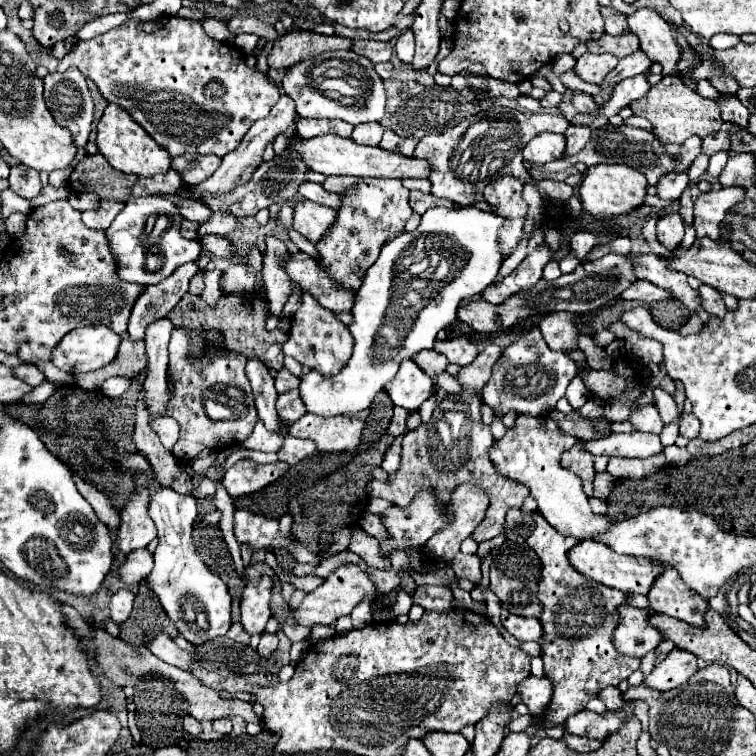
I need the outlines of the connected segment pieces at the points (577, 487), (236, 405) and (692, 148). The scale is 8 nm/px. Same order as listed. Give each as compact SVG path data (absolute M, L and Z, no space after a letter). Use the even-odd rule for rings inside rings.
M520 414L516 428L508 430L506 436L492 446L492 462L498 464L500 474L530 488L530 494L538 502L538 510L548 520L548 524L552 524L560 534L574 536L576 540L584 542L608 532L614 520L604 514L594 514L588 496L582 490L582 480L560 466L562 452L574 446L574 442L576 438L562 434L550 416L534 418Z
M174 328L170 344L168 344L170 366L168 366L166 414L176 418L180 424L180 438L174 446L174 456L180 462L190 462L204 448L212 448L220 452L232 444L244 442L250 436L248 422L256 422L252 390L244 374L246 356L240 352L228 350L224 346L224 336L216 330L206 330L200 334L200 338L206 342L200 356L190 356L188 350L192 346L192 332L186 328ZM206 400L216 400L228 410L240 410L240 412L248 410L248 414L240 414L238 418L228 418L228 420L212 420L206 414Z
M606 124L606 126L600 126L600 128L592 130L590 142L588 142L576 156L572 156L570 160L555 160L546 163L546 165L538 166L525 161L524 165L528 171L538 168L548 172L558 172L565 171L567 168L574 166L576 162L584 162L586 166L596 166L596 164L620 164L620 160L622 160L624 164L628 164L628 166L644 172L646 178L648 178L648 182L650 182L652 186L656 186L660 174L672 172L672 170L674 170L674 172L684 172L684 170L692 164L692 160L702 152L700 146L702 146L702 138L700 138L700 136L690 136L690 138L682 144L682 152L678 154L678 158L672 160L672 156L668 156L668 154L662 150L660 142L656 140L656 136L654 136L652 132L646 132L646 130L640 130L640 128L630 128L630 126L626 126L626 124L616 126L616 128L614 128L612 124Z

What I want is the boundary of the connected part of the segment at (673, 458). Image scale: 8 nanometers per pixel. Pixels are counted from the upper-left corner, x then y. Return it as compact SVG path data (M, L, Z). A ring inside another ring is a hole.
M666 446L664 448L664 456L666 456L666 462L670 466L682 466L692 458L689 452L686 452L686 448L678 448L678 446Z

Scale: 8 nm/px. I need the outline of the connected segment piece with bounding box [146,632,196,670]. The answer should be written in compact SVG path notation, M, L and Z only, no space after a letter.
M160 632L156 638L148 640L148 642L146 642L146 648L148 648L154 656L158 656L160 660L164 660L166 664L172 664L172 666L176 666L176 668L180 668L180 670L188 670L190 664L196 662L196 658L194 658L192 654L180 650L180 648L174 644L174 640L172 640L166 632Z

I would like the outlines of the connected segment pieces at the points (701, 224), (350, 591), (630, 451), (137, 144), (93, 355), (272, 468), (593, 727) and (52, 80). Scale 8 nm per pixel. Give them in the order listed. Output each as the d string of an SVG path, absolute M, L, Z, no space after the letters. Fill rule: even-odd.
M720 188L700 194L694 200L694 228L696 236L710 236L720 240L720 228L726 224L726 212L744 200L744 190L740 188Z
M344 564L338 570L330 572L330 576L314 590L306 596L306 600L300 604L300 608L296 610L294 618L298 624L302 626L310 626L310 624L336 624L336 620L340 616L352 614L352 610L364 600L364 598L372 598L378 600L382 598L382 592L376 588L374 580L370 578L368 572L364 572L358 564Z
M630 432L630 434L610 434L602 440L584 440L584 450L598 456L626 456L626 458L648 458L662 452L658 434L650 432Z
M110 102L106 106L106 110L104 110L104 114L102 114L102 118L100 118L96 128L98 128L98 136L96 136L98 150L120 172L136 174L136 176L156 176L156 174L168 172L168 168L170 168L170 154L164 152L148 136L148 132L140 124L136 124L132 120L132 116L124 108L120 108L120 106Z
M104 324L80 326L56 346L52 362L68 374L98 370L118 356L120 342L122 338Z
M244 458L236 462L226 474L224 474L224 488L232 498L246 496L260 492L274 480L278 480L288 470L286 462L272 462L272 464L256 464L250 458Z
M624 702L622 708L618 708L614 712L606 710L604 714L582 710L582 712L576 712L576 716L570 716L566 720L566 732L604 742L608 736L618 732L632 716L634 716L632 702Z
M76 68L44 78L44 98L54 120L72 132L76 146L84 146L92 126L94 104L86 78Z

